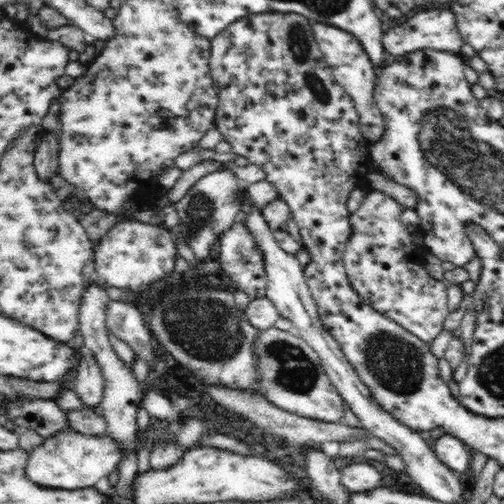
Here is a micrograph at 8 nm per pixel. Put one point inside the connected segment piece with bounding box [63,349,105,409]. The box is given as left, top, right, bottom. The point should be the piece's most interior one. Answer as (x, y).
(88, 384)

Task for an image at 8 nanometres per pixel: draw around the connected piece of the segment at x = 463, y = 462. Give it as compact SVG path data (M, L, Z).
M444 434L437 438L433 443L433 451L437 454L440 462L458 474L466 472L470 466L472 458L470 449L453 434Z

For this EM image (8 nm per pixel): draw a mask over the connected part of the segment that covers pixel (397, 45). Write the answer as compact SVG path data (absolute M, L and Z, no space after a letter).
M426 9L408 18L406 22L388 29L382 34L382 45L388 54L396 57L416 52L422 49L434 49L442 52L450 52L455 55L462 53L463 38L457 31L456 15L450 9Z

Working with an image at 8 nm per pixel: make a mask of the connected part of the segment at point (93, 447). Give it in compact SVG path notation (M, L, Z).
M68 424L66 430L44 438L44 442L29 453L26 477L44 488L78 490L93 487L101 478L106 478L117 470L123 455L120 445L109 436L86 436Z

